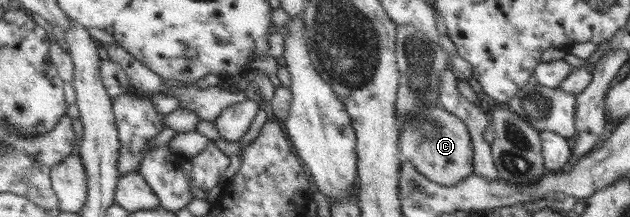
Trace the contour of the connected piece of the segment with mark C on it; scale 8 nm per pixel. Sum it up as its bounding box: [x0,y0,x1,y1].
[399,104,473,186]

